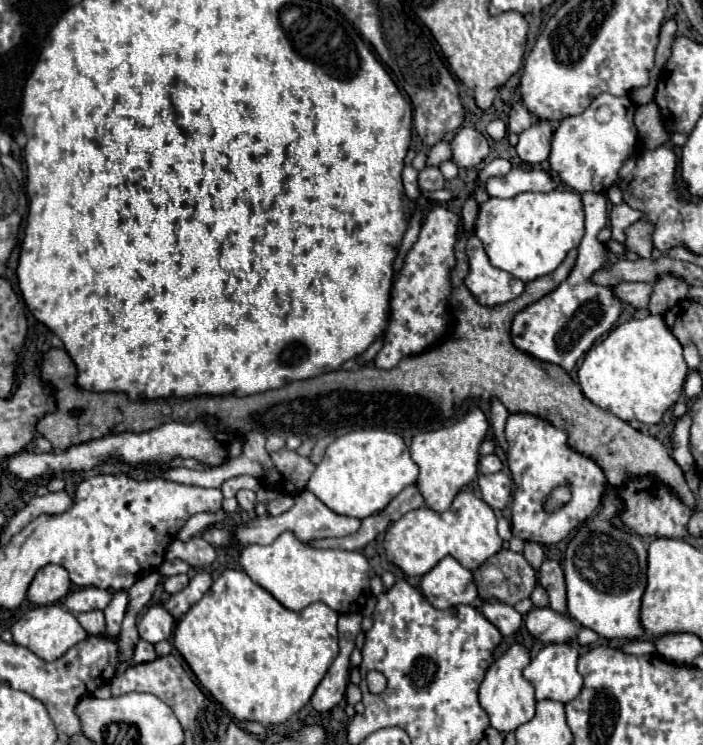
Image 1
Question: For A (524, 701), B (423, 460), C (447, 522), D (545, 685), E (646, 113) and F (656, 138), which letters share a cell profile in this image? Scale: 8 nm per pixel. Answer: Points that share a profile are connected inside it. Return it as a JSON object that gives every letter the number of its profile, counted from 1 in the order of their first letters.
{"A":1,"B":2,"C":3,"D":4,"E":5,"F":5}

